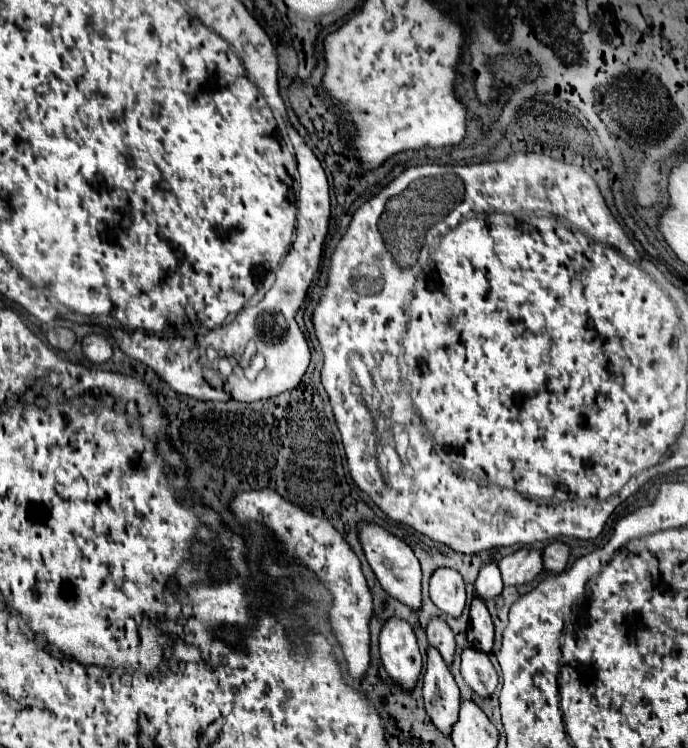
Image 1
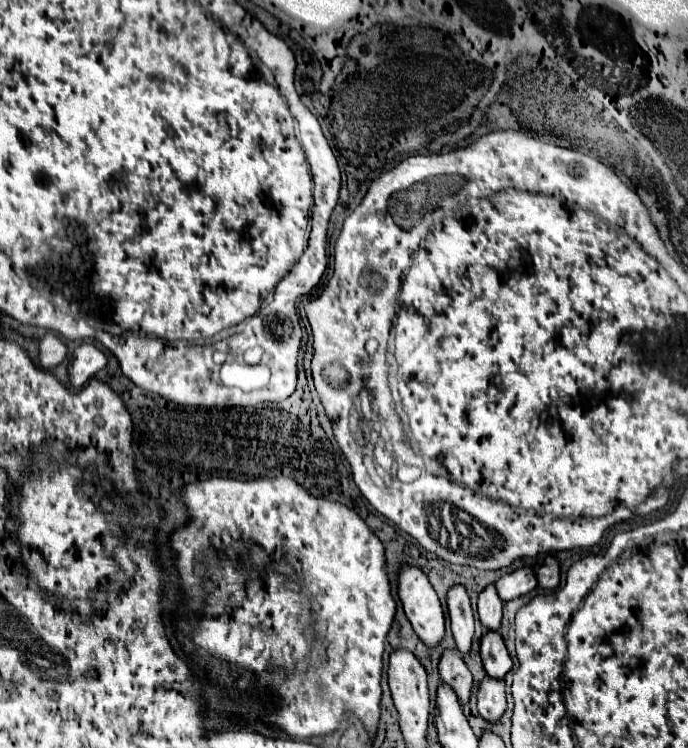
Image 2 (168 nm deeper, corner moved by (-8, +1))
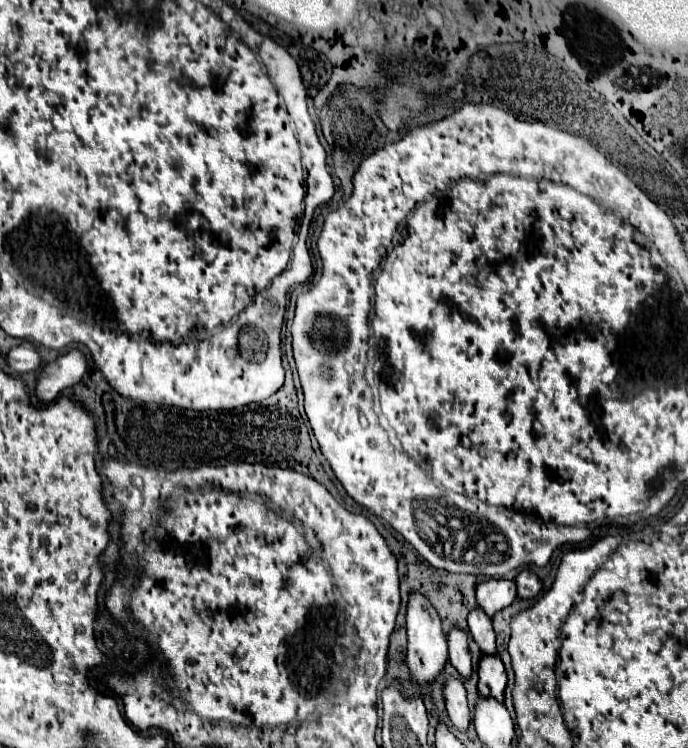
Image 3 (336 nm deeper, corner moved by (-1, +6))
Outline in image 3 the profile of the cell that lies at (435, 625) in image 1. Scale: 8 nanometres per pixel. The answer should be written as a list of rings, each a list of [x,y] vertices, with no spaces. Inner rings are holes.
[[[450,678],[444,686],[444,696],[446,696],[446,710],[448,710],[452,724],[458,730],[466,732],[472,716],[470,716],[470,708],[468,708],[468,702],[466,702],[466,690],[464,690],[462,680]]]

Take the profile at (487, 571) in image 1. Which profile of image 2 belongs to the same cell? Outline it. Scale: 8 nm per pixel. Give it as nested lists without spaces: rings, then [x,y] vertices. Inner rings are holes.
[[[487,585],[487,587],[479,593],[477,609],[479,609],[479,619],[481,619],[481,623],[483,623],[485,629],[499,629],[499,625],[501,625],[503,601],[501,601],[495,585]]]

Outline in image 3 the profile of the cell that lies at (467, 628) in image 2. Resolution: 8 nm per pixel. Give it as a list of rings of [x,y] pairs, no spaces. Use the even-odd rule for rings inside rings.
[[[448,634],[448,650],[450,650],[450,664],[456,668],[460,678],[470,678],[472,674],[472,662],[470,662],[470,652],[468,652],[468,642],[466,634]]]

